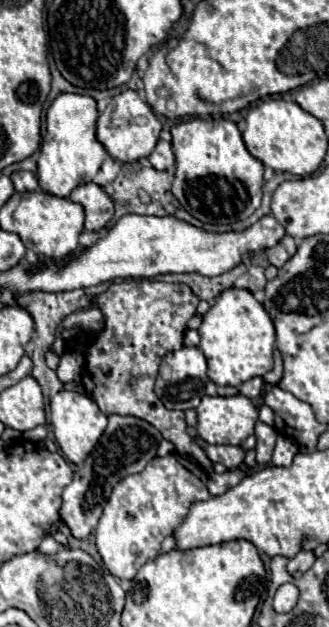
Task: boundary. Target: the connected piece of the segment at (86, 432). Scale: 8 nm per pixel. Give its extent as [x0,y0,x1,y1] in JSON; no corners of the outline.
[50,389,106,465]

